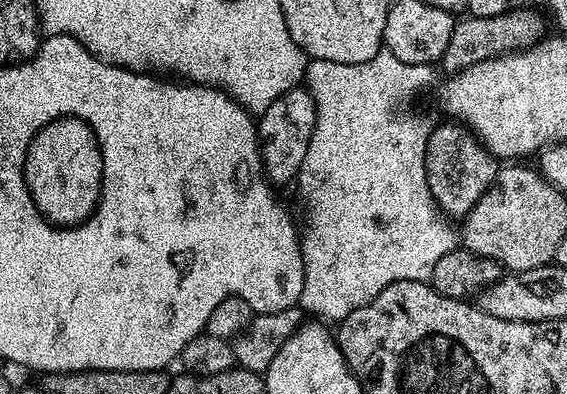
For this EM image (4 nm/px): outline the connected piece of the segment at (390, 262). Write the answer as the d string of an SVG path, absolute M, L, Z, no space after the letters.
M384 47L377 52L375 59L367 59L367 63L331 63L330 61L310 60L308 67L305 68L304 84L317 104L317 118L315 119L315 131L311 135L311 143L307 143L307 155L303 155L303 167L299 167L295 178L295 186L297 185L306 205L305 225L303 221L303 228L299 233L303 255L303 291L299 305L308 316L309 313L313 316L310 318L320 319L325 323L330 323L329 321L339 323L347 319L351 311L359 311L367 303L371 303L371 299L375 299L375 295L379 295L383 287L391 287L391 283L428 282L435 271L435 263L439 263L439 259L443 259L443 255L447 255L452 249L458 248L459 233L454 222L443 216L431 195L431 187L427 187L425 152L431 121L428 121L423 114L409 109L409 104L424 89L434 88L433 71L435 71L433 65L403 63L403 59L395 59L395 55L391 55L391 51Z

